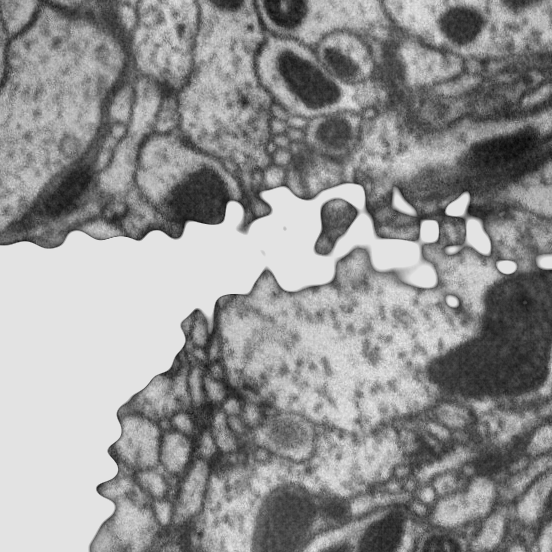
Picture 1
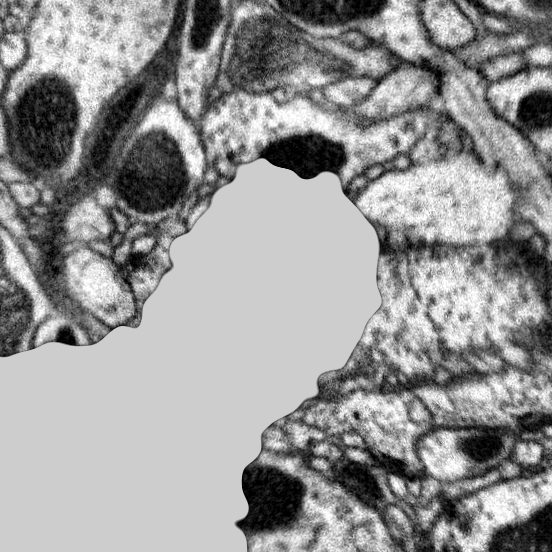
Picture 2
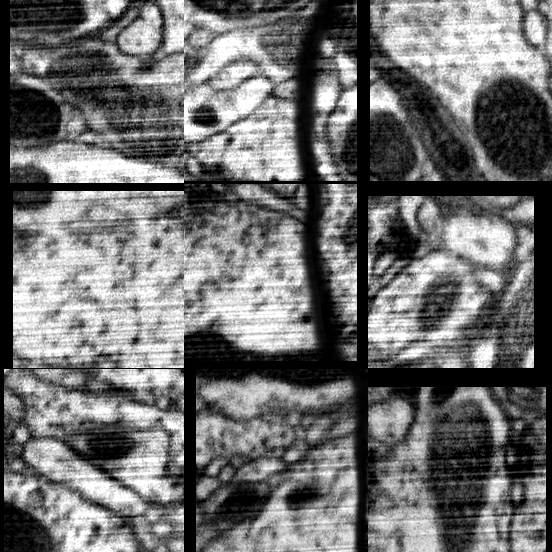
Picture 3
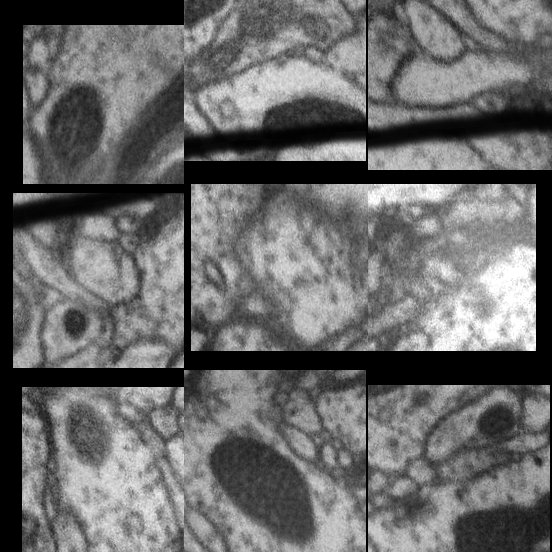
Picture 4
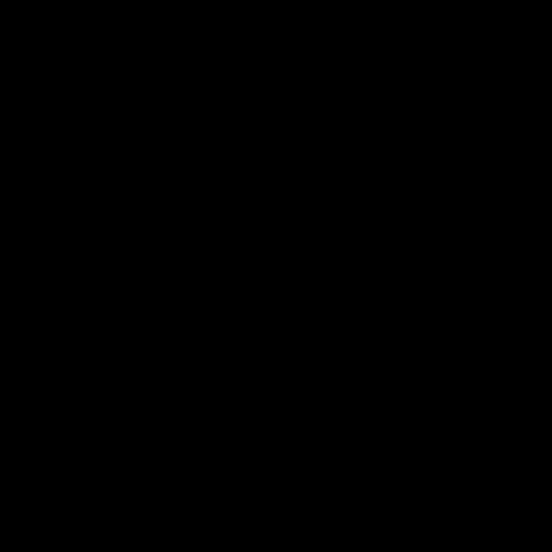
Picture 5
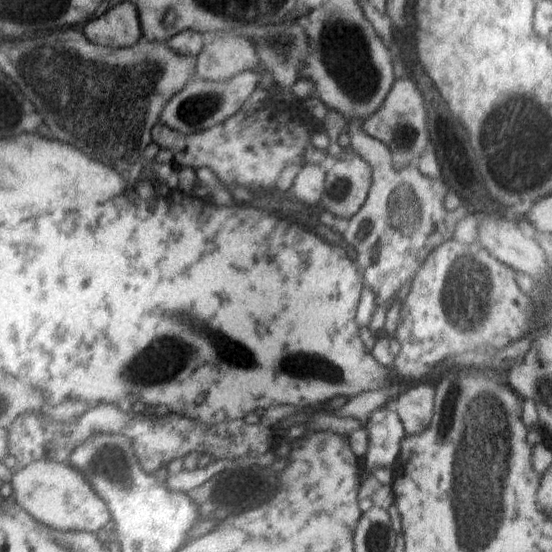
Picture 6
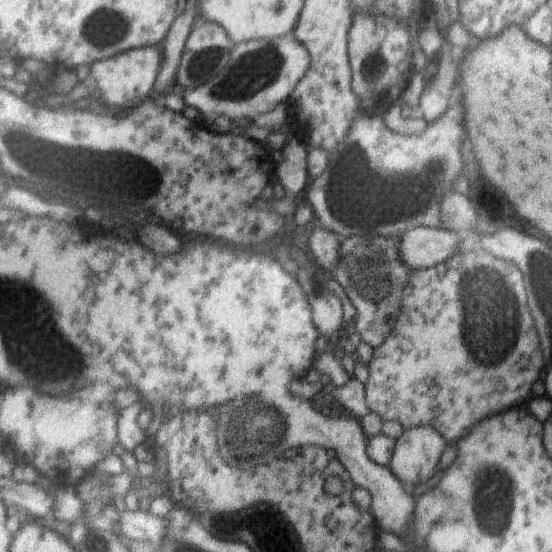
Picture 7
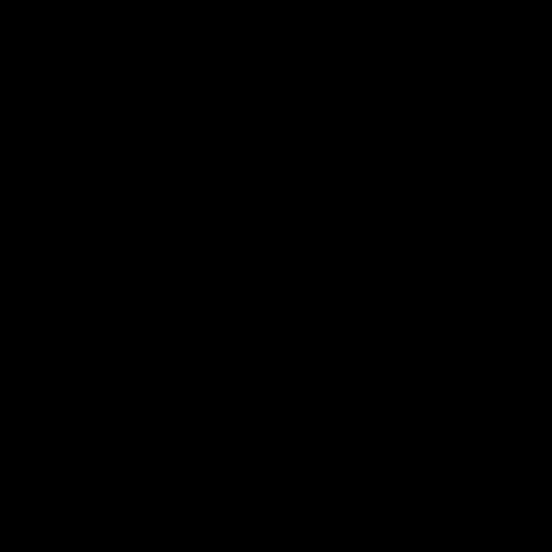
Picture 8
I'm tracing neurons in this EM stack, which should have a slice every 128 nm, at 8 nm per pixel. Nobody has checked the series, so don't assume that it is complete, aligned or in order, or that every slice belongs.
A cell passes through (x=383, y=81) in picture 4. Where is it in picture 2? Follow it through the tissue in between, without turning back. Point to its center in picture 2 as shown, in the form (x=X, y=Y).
(x=348, y=92)

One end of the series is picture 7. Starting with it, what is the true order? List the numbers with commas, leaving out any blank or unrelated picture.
7, 1, 6, 3, 2, 4

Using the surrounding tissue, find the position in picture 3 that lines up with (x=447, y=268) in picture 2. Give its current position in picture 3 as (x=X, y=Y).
(x=114, y=267)

